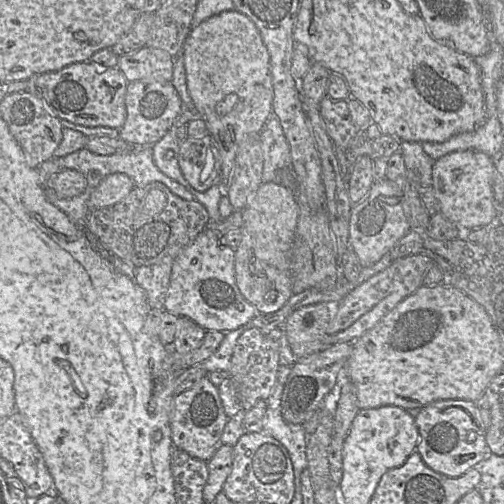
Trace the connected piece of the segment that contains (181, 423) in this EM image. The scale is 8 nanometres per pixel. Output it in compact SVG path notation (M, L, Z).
M203 377L193 388L173 398L170 421L172 444L191 457L208 462L221 444L220 439L228 419L218 388L207 377Z

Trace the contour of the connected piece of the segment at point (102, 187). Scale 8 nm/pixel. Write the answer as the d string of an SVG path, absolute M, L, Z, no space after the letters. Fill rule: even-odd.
M121 173L106 176L92 192L88 206L89 210L114 205L126 198L135 187L132 180Z

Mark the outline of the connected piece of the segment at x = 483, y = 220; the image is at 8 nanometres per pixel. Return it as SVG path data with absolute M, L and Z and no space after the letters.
M479 151L452 152L435 160L432 170L432 185L434 194L440 202L440 213L462 230L497 224L499 206L494 198L494 173L493 158Z

